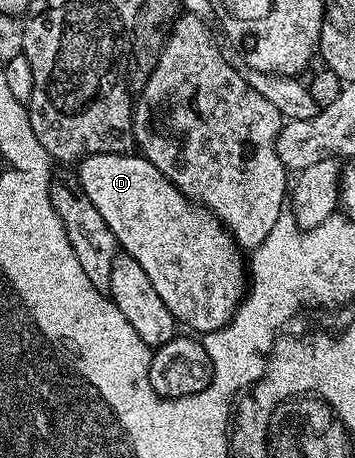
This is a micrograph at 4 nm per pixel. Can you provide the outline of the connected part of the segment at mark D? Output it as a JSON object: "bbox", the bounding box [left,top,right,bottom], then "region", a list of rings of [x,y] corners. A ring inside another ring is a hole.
{"bbox":[78,152,246,334],"region":[[[103,152],[85,156],[78,164],[80,189],[90,202],[94,202],[94,210],[106,218],[106,226],[110,226],[115,234],[123,255],[134,258],[134,262],[146,270],[154,290],[158,290],[158,298],[166,302],[166,310],[170,310],[177,325],[184,327],[185,324],[193,328],[188,329],[193,333],[200,332],[196,334],[207,334],[226,326],[246,291],[246,260],[240,257],[243,256],[241,248],[217,216],[183,196],[145,156],[128,155],[124,152]]]}

